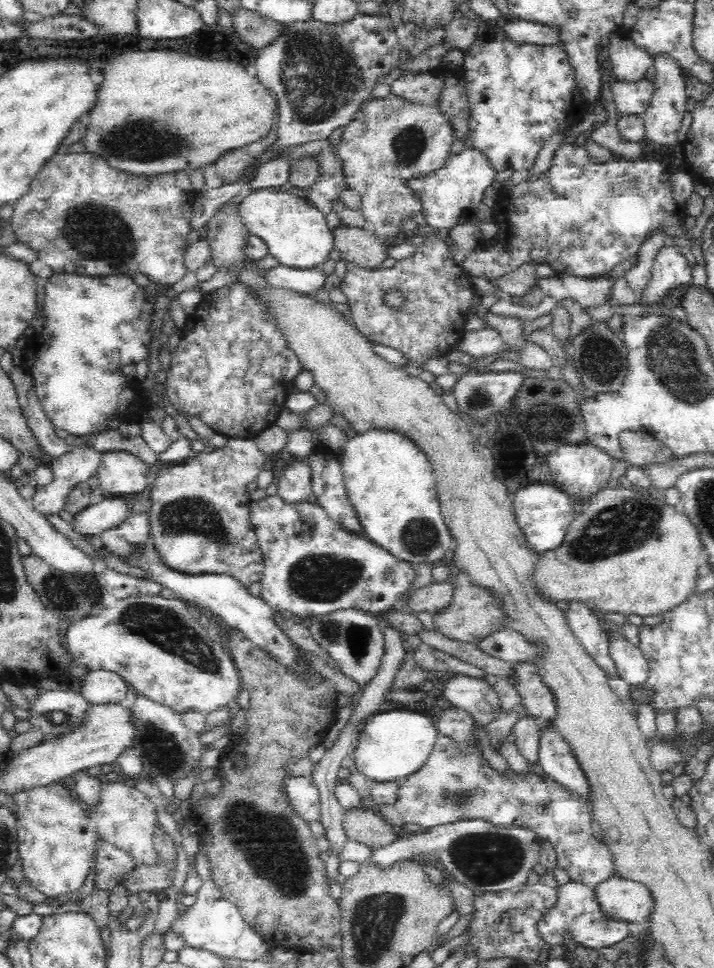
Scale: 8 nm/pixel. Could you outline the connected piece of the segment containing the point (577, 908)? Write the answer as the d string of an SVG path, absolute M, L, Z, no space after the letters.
M566 882L557 888L555 905L546 911L536 923L540 938L550 946L563 946L571 950L573 946L602 949L614 946L628 936L626 921L610 918L600 911L598 902L594 902L595 889L582 882Z

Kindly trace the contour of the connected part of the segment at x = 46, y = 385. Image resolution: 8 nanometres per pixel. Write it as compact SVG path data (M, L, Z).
M54 273L47 278L44 286L44 327L42 328L42 338L44 342L32 342L26 344L23 352L22 366L32 377L35 392L44 409L48 420L57 429L66 430L71 436L87 437L88 435L95 435L107 431L110 428L110 422L114 420L133 421L139 423L142 418L148 415L148 410L152 407L152 402L149 397L143 394L139 384L132 378L122 374L118 368L120 366L136 366L140 362L148 362L150 360L150 342L152 342L152 326L154 326L154 314L156 314L156 302L154 298L157 296L150 296L146 292L146 287L136 284L130 274L116 273L115 275L98 277L98 276L82 276L77 273Z

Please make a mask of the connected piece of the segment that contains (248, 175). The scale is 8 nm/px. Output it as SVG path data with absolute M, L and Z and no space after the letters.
M359 11L350 19L342 22L324 23L314 18L307 21L296 21L293 23L284 23L279 30L279 35L271 40L264 48L258 50L258 58L255 60L258 80L268 88L274 90L279 105L279 121L276 124L276 140L262 150L250 166L246 168L244 176L240 180L226 184L225 186L204 190L193 202L193 215L189 222L189 229L192 232L204 230L208 220L215 214L216 209L239 193L245 193L249 190L249 185L254 179L256 170L278 157L282 150L294 149L307 143L329 139L330 134L338 128L346 127L356 117L356 114L372 98L372 92L376 88L376 82L380 76L388 74L390 70L398 68L401 48L398 44L395 26L389 16L383 14L360 14Z

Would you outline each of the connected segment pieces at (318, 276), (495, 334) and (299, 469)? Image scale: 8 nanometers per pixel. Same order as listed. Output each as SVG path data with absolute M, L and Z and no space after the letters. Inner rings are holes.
M279 265L266 270L266 276L272 287L298 291L303 295L314 296L326 284L326 276L320 266L294 268Z
M494 328L465 331L457 342L456 349L472 358L482 358L496 354L506 348L499 332Z
M301 458L285 463L283 472L277 482L277 494L288 503L307 501L313 493L308 460Z

